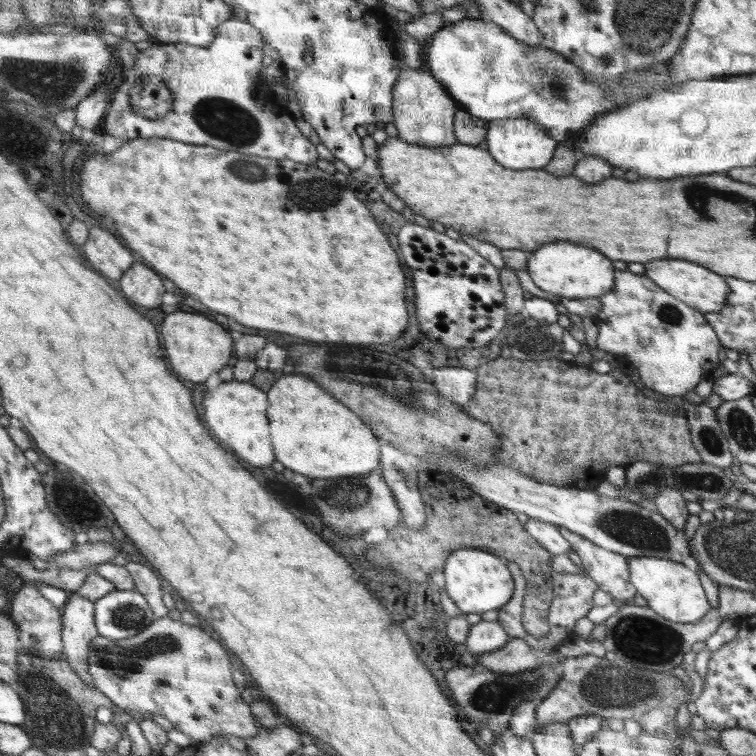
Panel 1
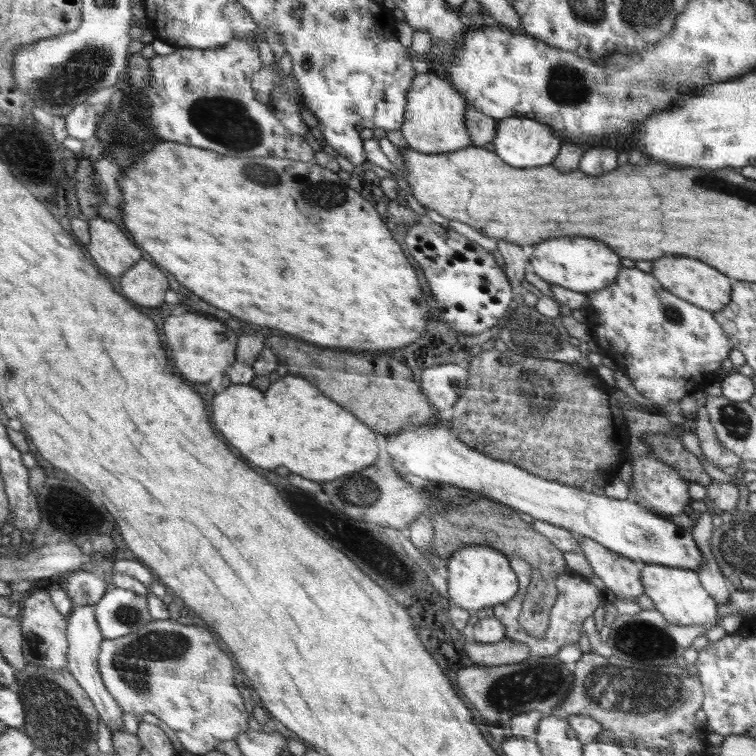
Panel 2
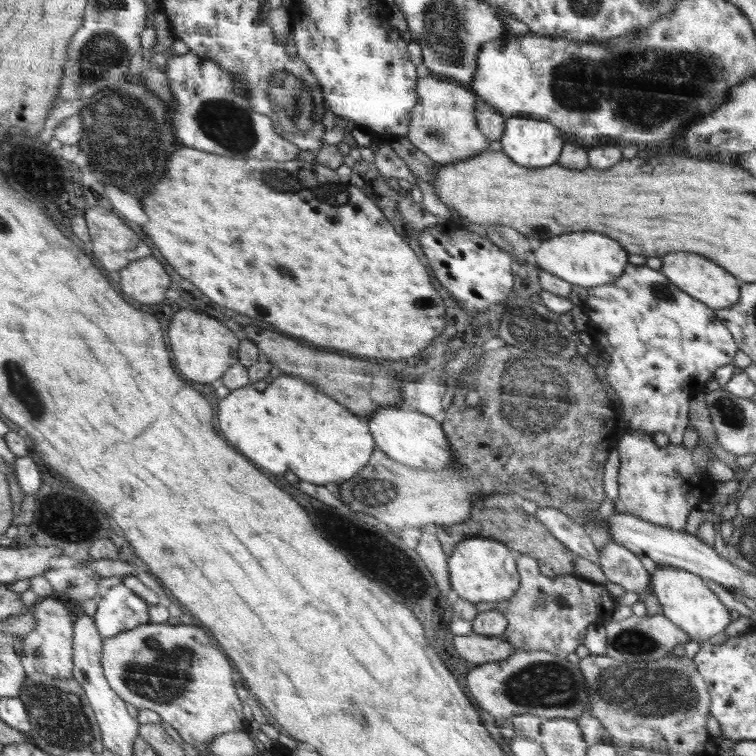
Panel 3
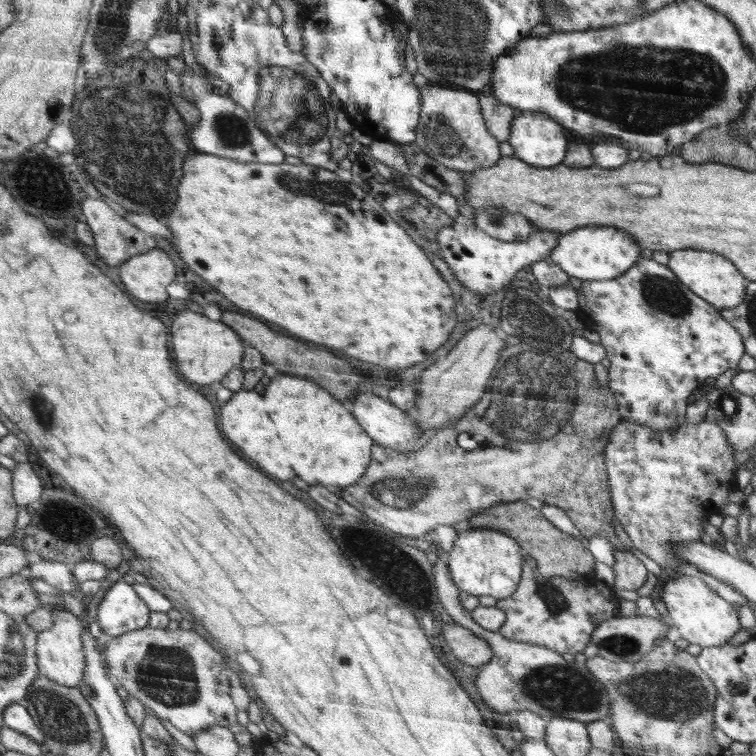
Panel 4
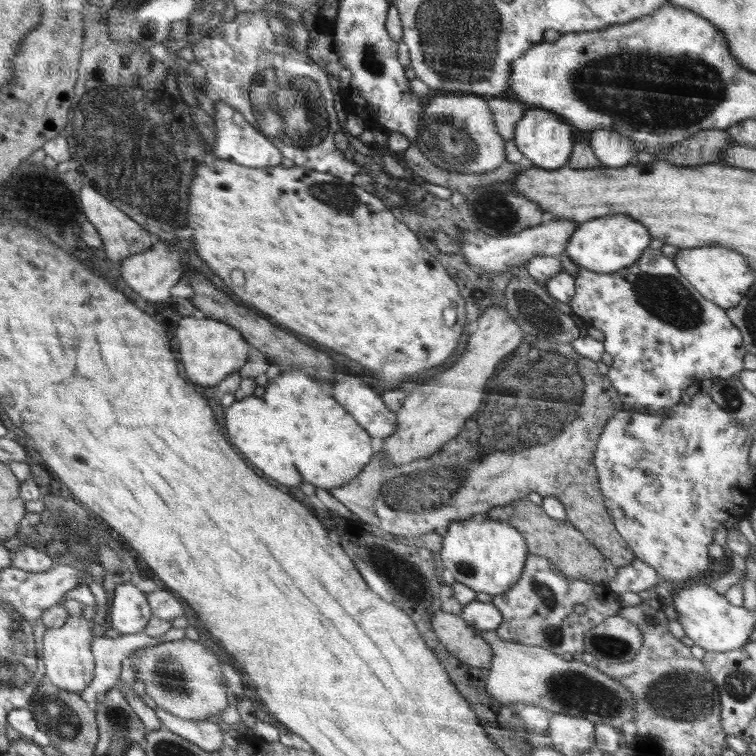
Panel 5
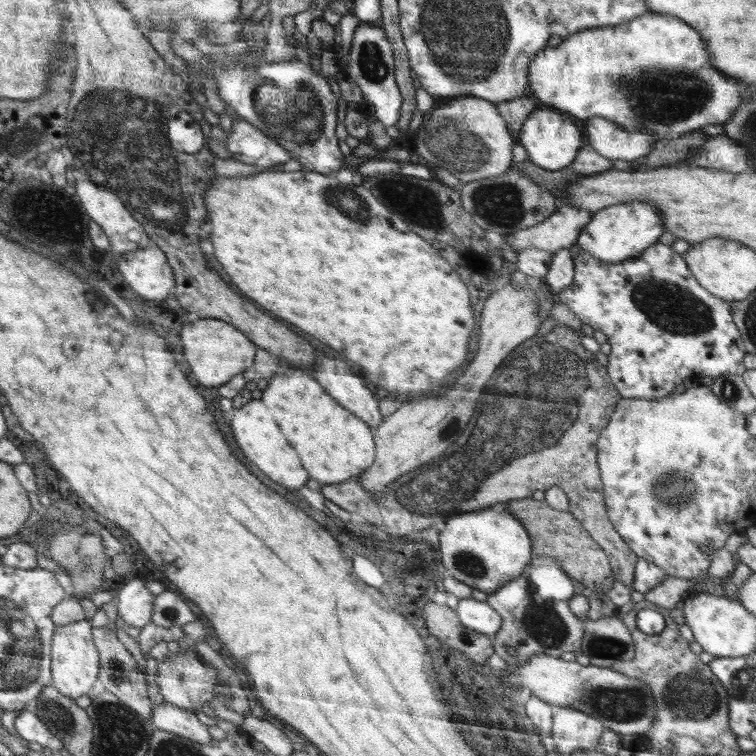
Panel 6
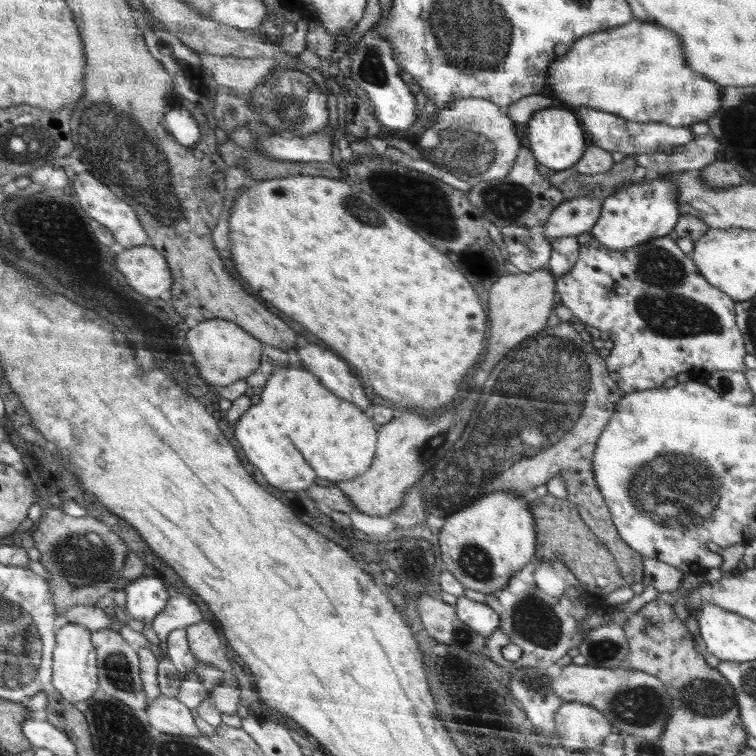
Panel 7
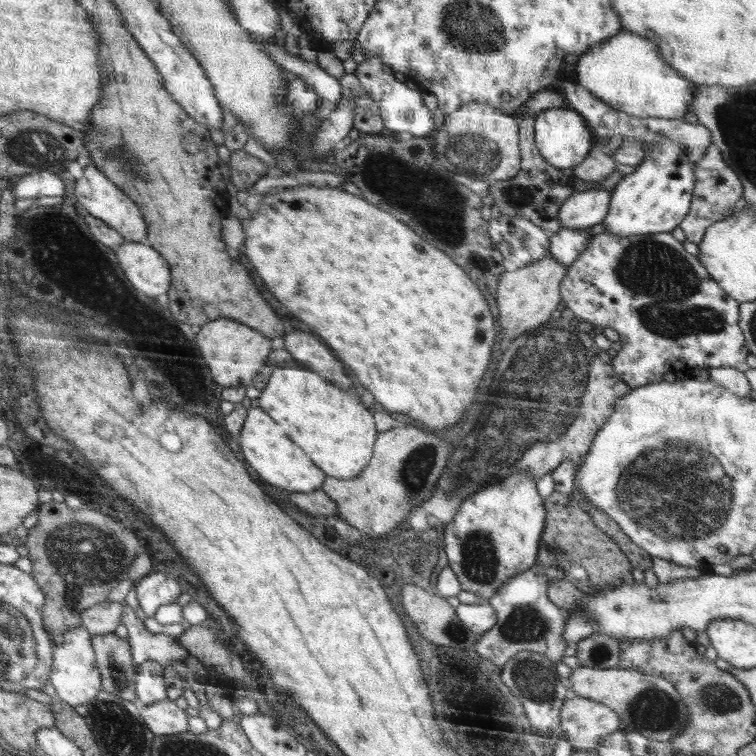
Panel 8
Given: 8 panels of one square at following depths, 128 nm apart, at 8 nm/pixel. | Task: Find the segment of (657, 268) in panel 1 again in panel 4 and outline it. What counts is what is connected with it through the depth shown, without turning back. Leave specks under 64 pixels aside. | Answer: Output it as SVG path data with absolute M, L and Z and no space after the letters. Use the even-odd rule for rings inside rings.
M678 250L669 254L669 262L666 266L671 267L679 277L680 282L690 290L695 291L700 298L707 299L712 306L718 309L729 309L740 305L746 296L748 280L736 270L735 263L731 259L717 252L706 250Z

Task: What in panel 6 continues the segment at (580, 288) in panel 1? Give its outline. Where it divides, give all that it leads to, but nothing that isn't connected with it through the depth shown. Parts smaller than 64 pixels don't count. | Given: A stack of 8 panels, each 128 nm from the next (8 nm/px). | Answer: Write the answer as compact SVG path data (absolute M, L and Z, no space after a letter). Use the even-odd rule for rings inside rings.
M635 200L626 204L613 204L596 212L583 232L579 234L577 244L581 251L591 254L601 262L616 264L636 257L643 250L650 248L658 242L664 232L660 211L653 204Z

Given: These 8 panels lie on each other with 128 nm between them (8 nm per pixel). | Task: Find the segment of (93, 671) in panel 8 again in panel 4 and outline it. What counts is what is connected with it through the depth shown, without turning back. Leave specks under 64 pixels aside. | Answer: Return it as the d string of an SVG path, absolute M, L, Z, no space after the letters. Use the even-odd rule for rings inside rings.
M52 606L52 628L37 634L35 653L38 655L39 674L64 686L78 687L82 684L83 668L86 666L86 651L83 650L82 622L62 610L59 606Z

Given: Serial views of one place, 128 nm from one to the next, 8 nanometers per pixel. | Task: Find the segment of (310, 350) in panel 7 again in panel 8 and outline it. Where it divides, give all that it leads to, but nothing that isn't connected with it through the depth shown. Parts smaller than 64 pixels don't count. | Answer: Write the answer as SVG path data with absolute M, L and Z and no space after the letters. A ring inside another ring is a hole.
M292 330L292 334L288 334L288 338L283 339L284 348L296 360L304 362L304 366L308 366L310 370L316 370L320 376L332 380L332 384L340 386L342 390L352 388L352 382L344 374L344 366L336 360L332 350L328 350L324 344L320 344L314 336L300 332L300 330Z

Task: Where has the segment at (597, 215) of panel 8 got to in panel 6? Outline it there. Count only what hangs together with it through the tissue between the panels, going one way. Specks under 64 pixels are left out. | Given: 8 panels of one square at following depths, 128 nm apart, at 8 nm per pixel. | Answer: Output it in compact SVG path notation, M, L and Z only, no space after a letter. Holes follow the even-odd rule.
M564 203L544 222L512 233L508 236L508 241L514 252L525 248L540 248L554 254L557 250L569 248L577 242L579 234L593 216L594 213L588 210Z

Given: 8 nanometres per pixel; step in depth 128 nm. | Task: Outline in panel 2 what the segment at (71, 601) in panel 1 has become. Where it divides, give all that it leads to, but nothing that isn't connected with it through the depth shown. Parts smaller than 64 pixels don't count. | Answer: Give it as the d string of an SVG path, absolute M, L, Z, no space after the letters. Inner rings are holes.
M93 605L81 606L69 610L67 641L70 642L70 649L67 650L67 669L79 681L79 685L87 692L100 713L100 718L108 725L110 732L123 731L122 716L123 710L107 690L103 682L102 675L99 673L99 652L103 642L103 634L100 632L99 623L96 622L95 610Z

